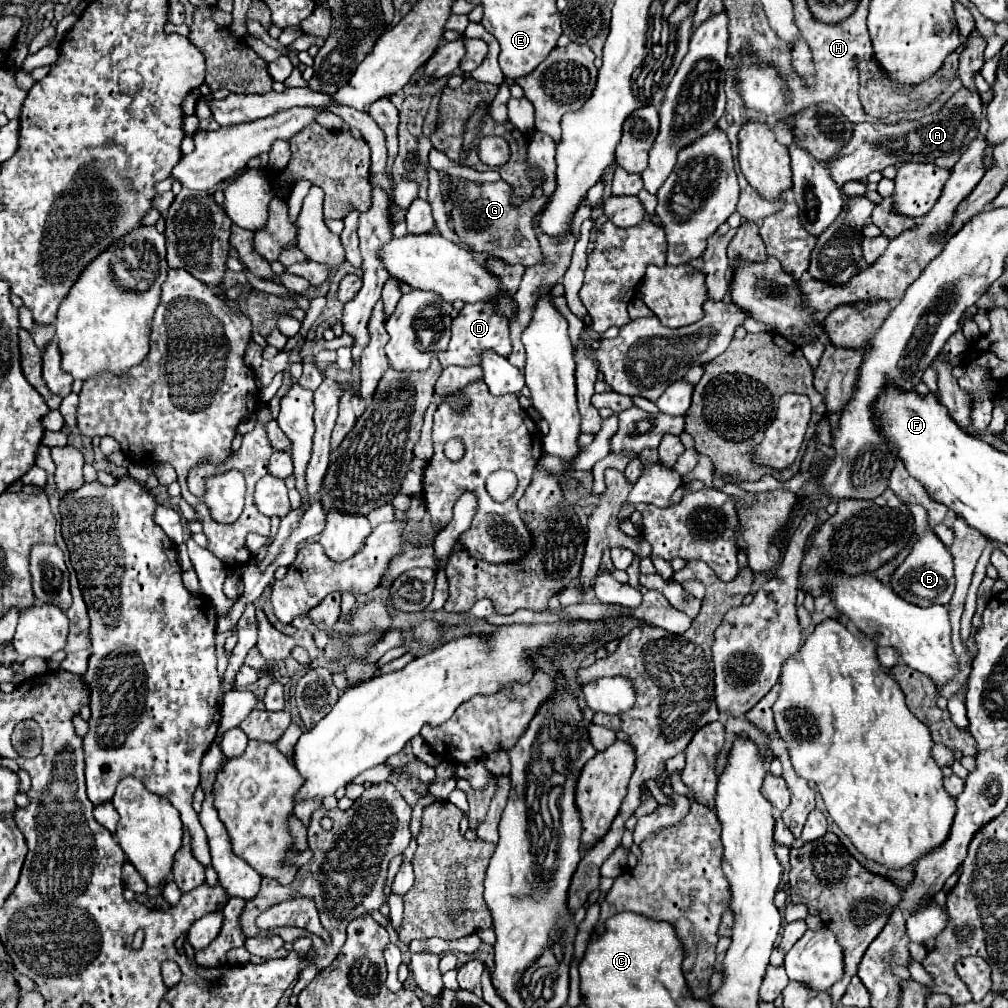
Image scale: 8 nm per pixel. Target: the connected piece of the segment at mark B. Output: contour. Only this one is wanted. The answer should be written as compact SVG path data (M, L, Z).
M916 527L916 533L918 533L918 541L914 541L906 561L902 561L902 565L898 565L898 569L892 573L890 587L906 601L912 601L922 607L930 607L934 603L948 605L954 593L952 555L930 527Z

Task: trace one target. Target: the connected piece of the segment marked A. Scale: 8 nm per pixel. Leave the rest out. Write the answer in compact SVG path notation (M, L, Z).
M960 87L940 109L918 121L898 121L894 125L886 123L858 123L854 125L854 135L848 147L840 153L834 163L828 163L832 179L842 187L846 181L864 181L868 173L882 171L888 165L898 165L906 161L930 161L940 167L952 169L960 155L968 149L980 133L980 121L984 117L984 101L978 93Z

